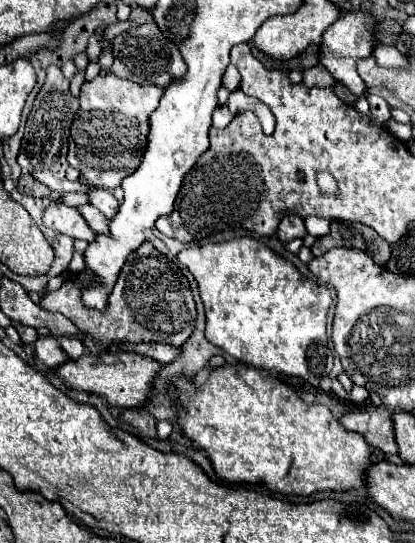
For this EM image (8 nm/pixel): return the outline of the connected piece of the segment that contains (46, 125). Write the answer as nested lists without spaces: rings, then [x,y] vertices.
[[[50,66],[48,76],[46,76],[46,84],[38,92],[34,106],[32,106],[28,120],[26,120],[26,132],[22,138],[18,164],[20,164],[22,172],[32,174],[38,182],[42,182],[44,186],[48,186],[54,192],[60,192],[62,196],[68,192],[82,192],[82,194],[90,192],[90,186],[86,186],[82,182],[70,182],[66,178],[68,136],[70,136],[70,124],[72,124],[76,112],[78,112],[78,98],[74,98],[70,94],[68,80],[62,76],[58,66]]]

